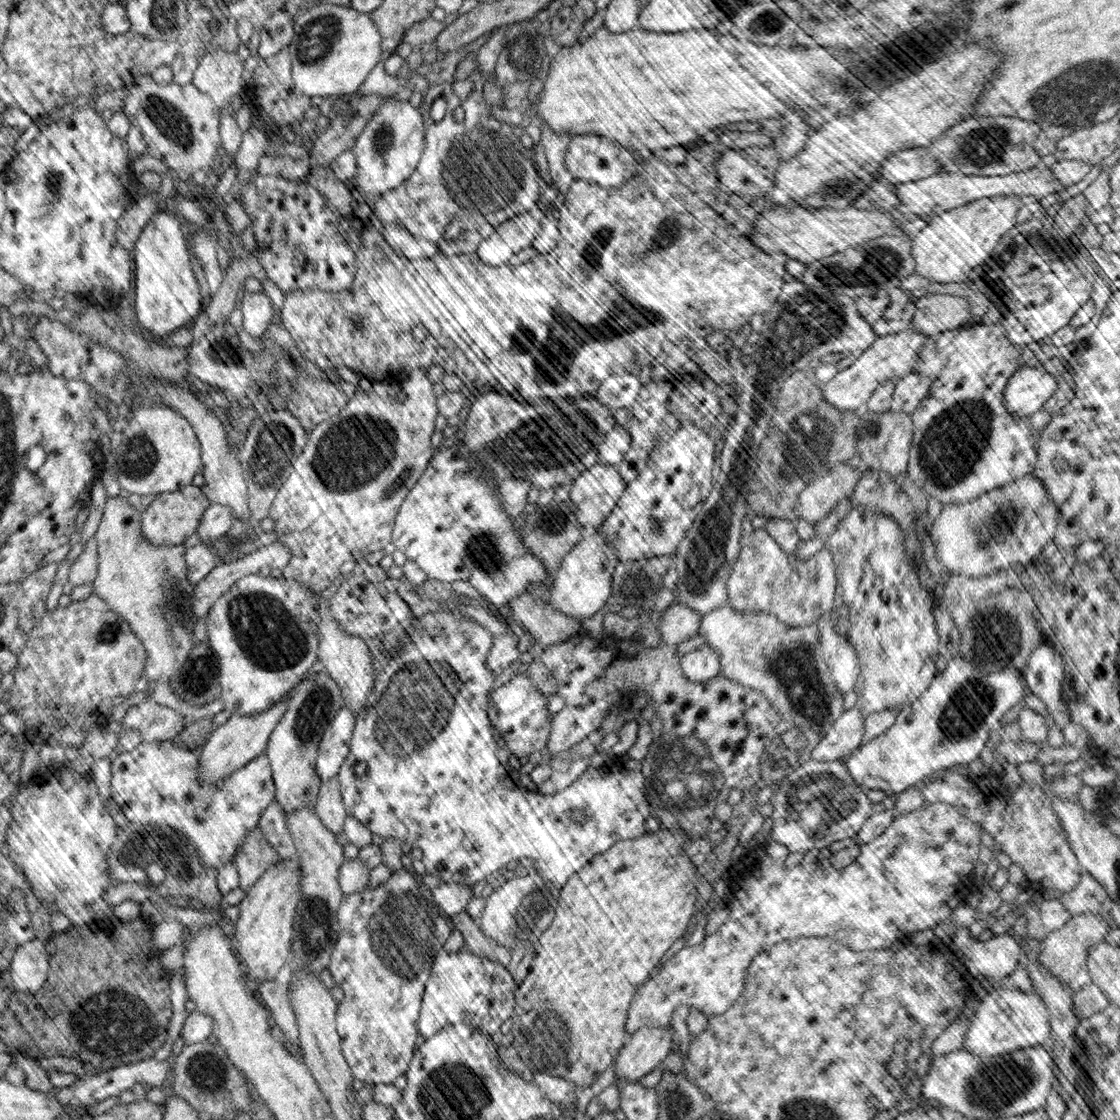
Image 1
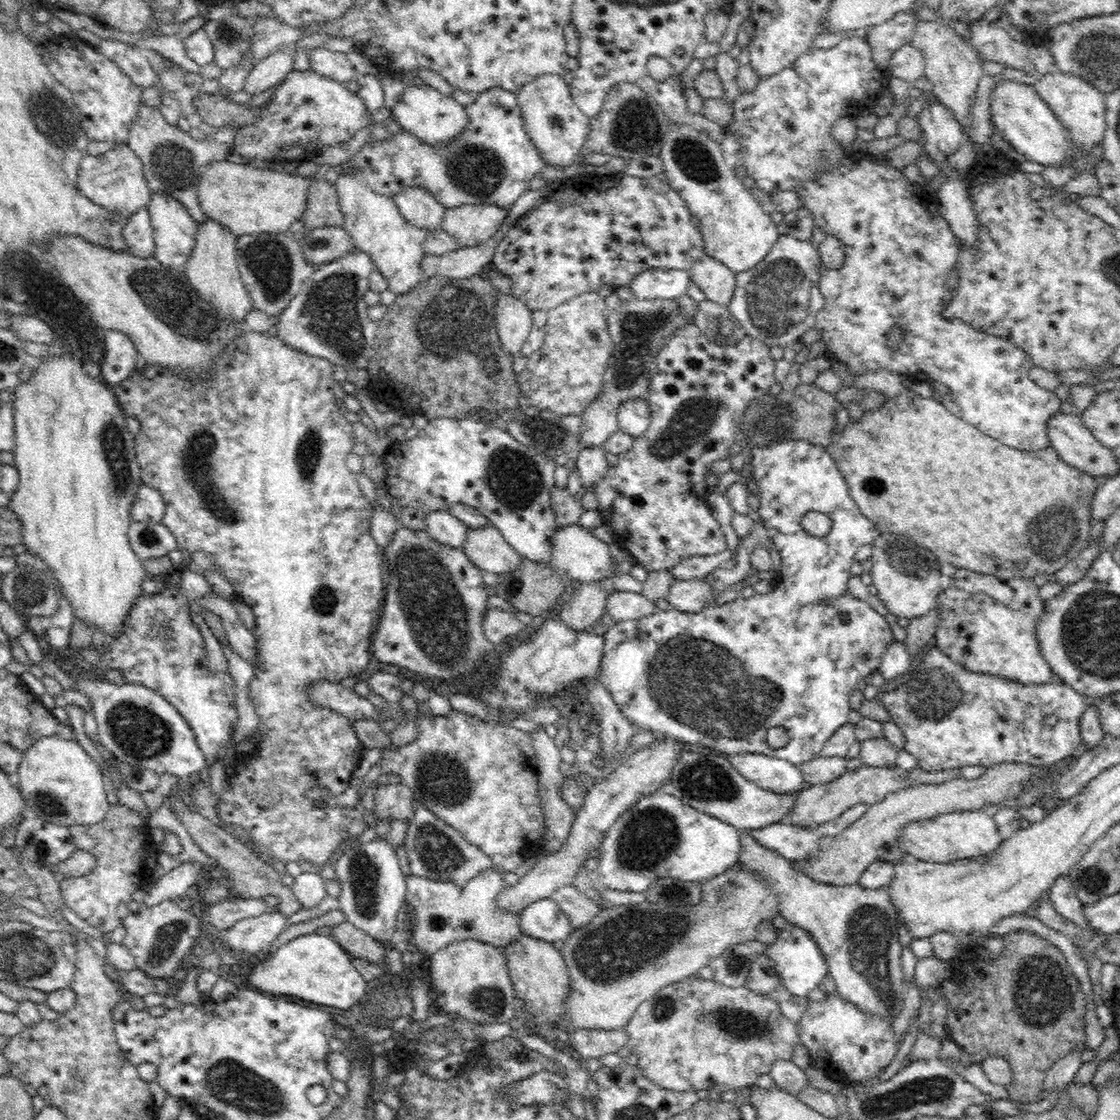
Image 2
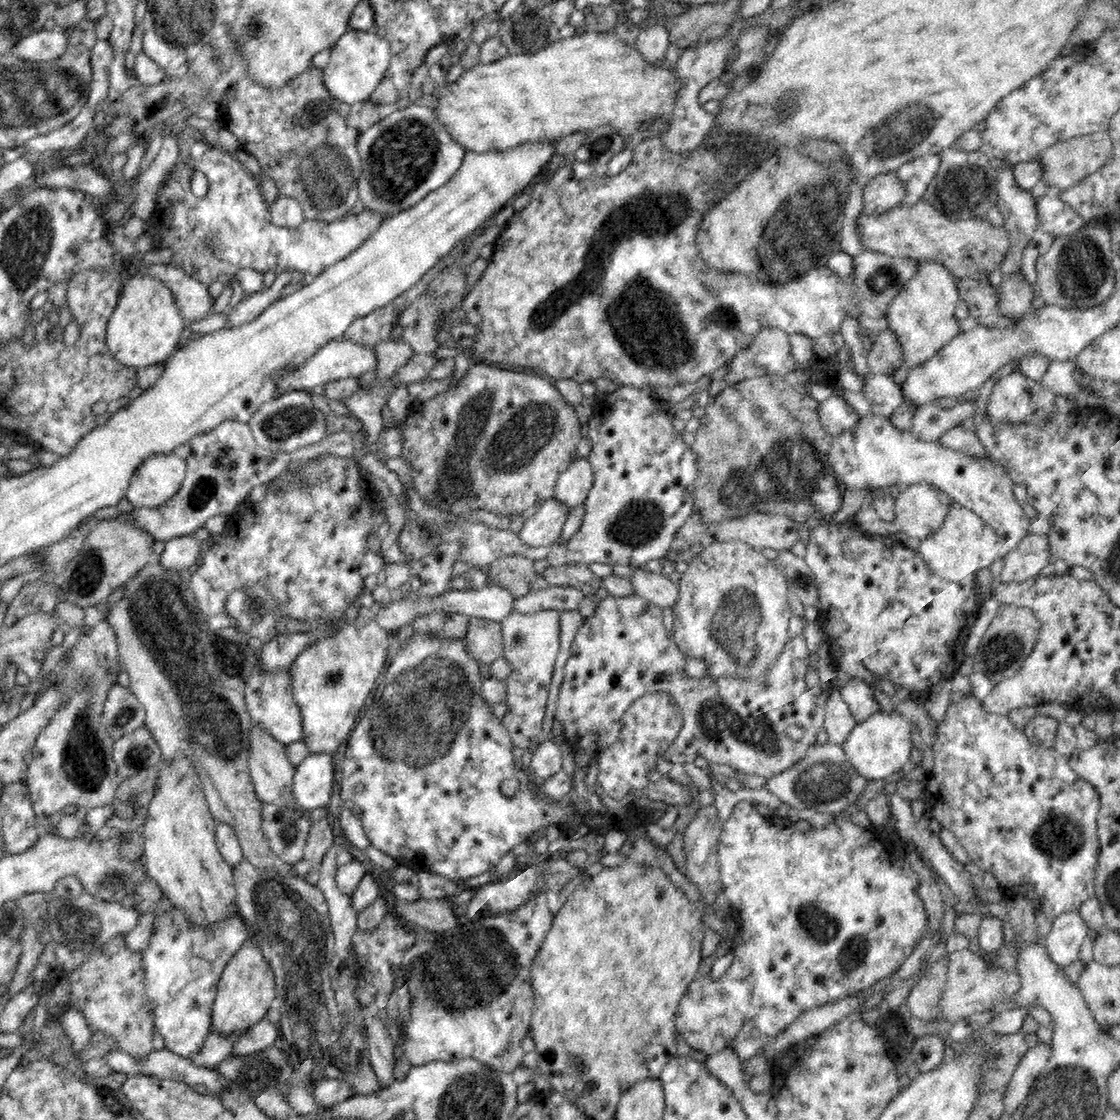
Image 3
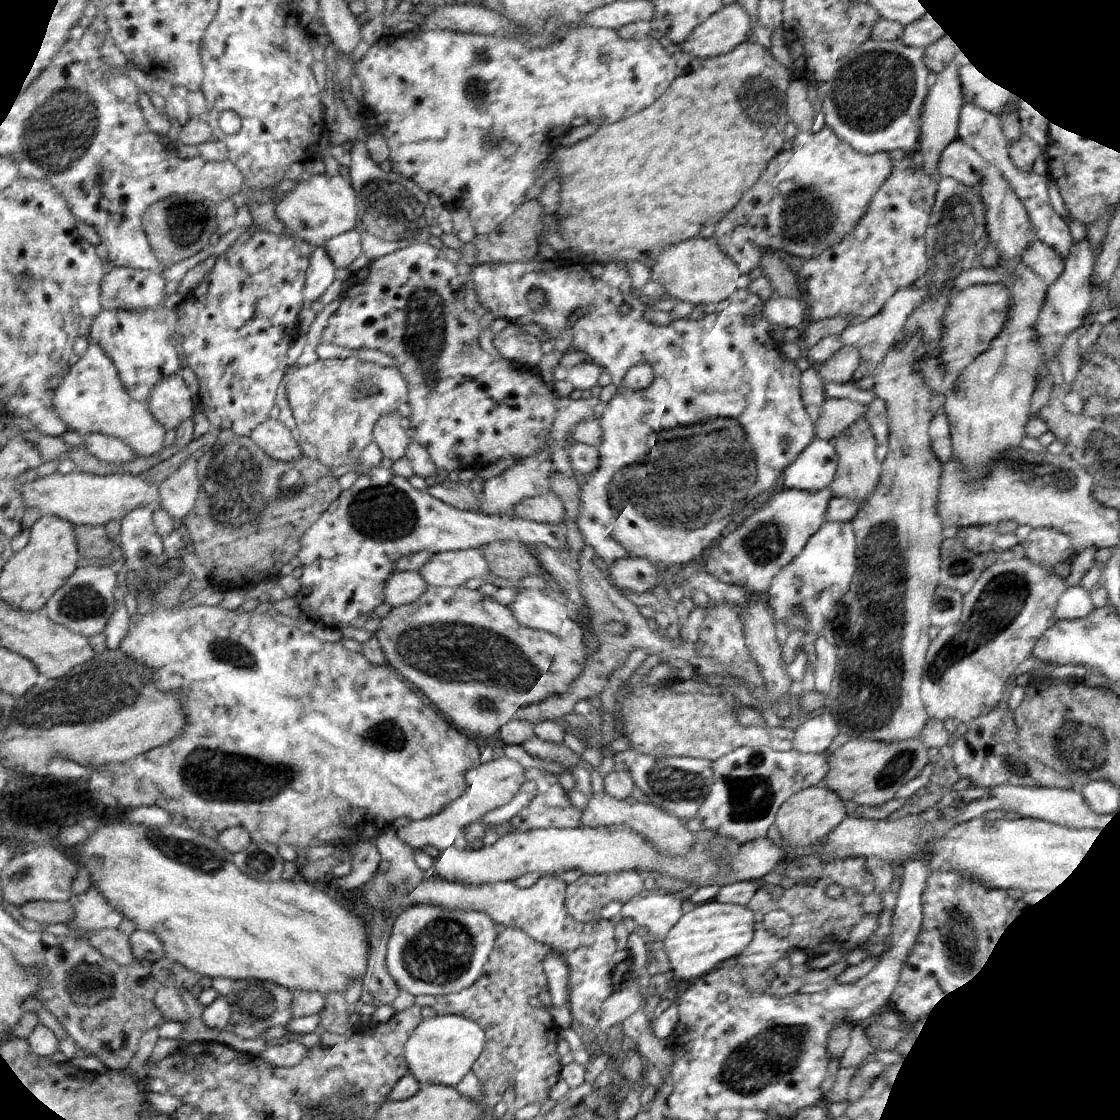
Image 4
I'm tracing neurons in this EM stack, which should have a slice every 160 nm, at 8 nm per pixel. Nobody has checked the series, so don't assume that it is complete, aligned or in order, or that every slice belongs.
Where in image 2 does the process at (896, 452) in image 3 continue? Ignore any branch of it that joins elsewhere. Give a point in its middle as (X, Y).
(424, 111)

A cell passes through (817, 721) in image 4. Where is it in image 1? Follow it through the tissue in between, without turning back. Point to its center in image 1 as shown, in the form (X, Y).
(216, 520)

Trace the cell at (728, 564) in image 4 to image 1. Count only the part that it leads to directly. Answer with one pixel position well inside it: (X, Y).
(293, 750)

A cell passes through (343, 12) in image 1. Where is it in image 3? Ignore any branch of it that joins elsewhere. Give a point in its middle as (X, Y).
(359, 59)

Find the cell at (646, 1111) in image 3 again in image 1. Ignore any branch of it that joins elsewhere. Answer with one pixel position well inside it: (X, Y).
(645, 1053)

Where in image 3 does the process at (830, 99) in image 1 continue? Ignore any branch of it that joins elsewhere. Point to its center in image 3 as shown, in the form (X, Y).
(592, 80)

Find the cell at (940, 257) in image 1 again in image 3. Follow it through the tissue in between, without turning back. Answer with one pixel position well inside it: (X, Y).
(922, 315)

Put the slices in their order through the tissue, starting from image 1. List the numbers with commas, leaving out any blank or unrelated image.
1, 2, 4, 3

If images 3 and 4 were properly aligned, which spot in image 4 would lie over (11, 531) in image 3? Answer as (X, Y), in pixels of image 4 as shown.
(947, 835)

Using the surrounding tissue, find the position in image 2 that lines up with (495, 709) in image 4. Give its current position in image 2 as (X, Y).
(405, 654)

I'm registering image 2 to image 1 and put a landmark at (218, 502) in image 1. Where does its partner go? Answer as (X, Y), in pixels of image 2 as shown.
(512, 919)

